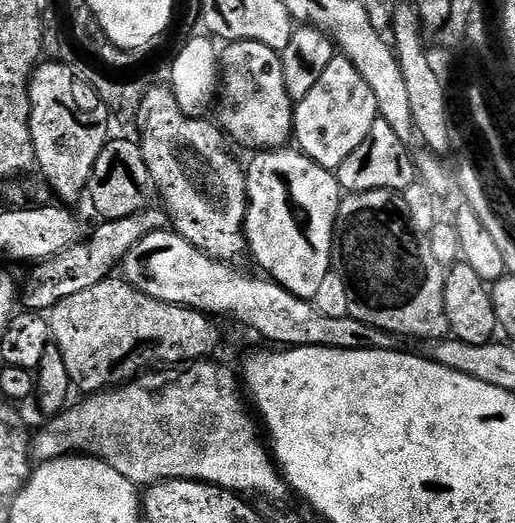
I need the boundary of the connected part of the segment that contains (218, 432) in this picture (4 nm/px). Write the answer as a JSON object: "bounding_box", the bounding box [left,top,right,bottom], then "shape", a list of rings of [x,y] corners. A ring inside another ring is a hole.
{"bounding_box":[30,358,290,500],"shape":[[[211,358],[197,359],[167,369],[152,369],[123,385],[89,394],[80,399],[81,403],[73,402],[59,414],[51,416],[37,435],[35,432],[31,436],[30,454],[33,460],[42,464],[79,453],[101,459],[110,465],[110,469],[118,469],[126,481],[135,483],[140,489],[171,479],[196,479],[245,496],[256,494],[265,500],[283,500],[283,495],[289,494],[290,488],[272,457],[257,416],[250,410],[237,372],[235,375],[230,368],[212,362]]]}

